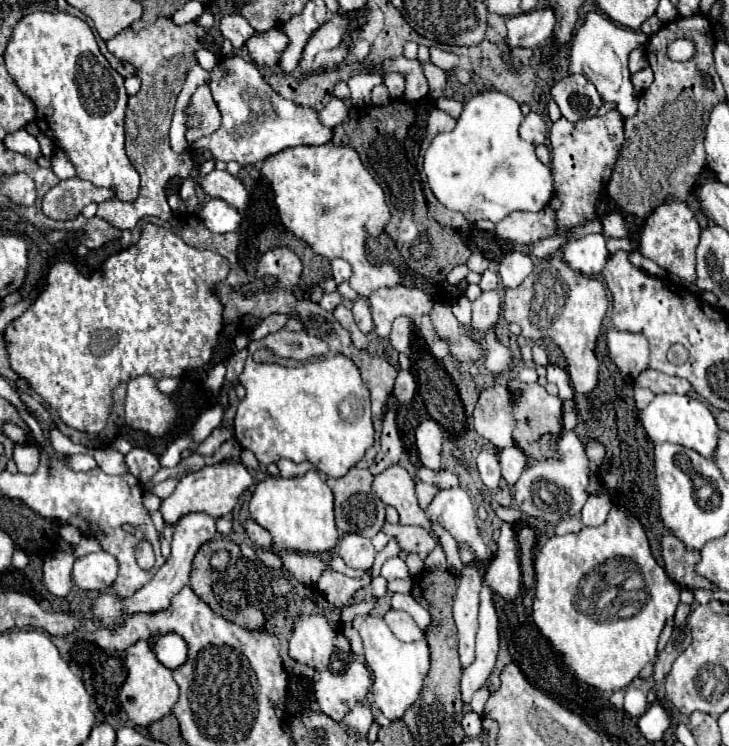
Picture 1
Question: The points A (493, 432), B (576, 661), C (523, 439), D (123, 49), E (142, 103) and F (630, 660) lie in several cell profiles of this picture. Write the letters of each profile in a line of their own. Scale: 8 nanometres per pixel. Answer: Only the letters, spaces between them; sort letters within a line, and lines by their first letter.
A
B F
C
D E

